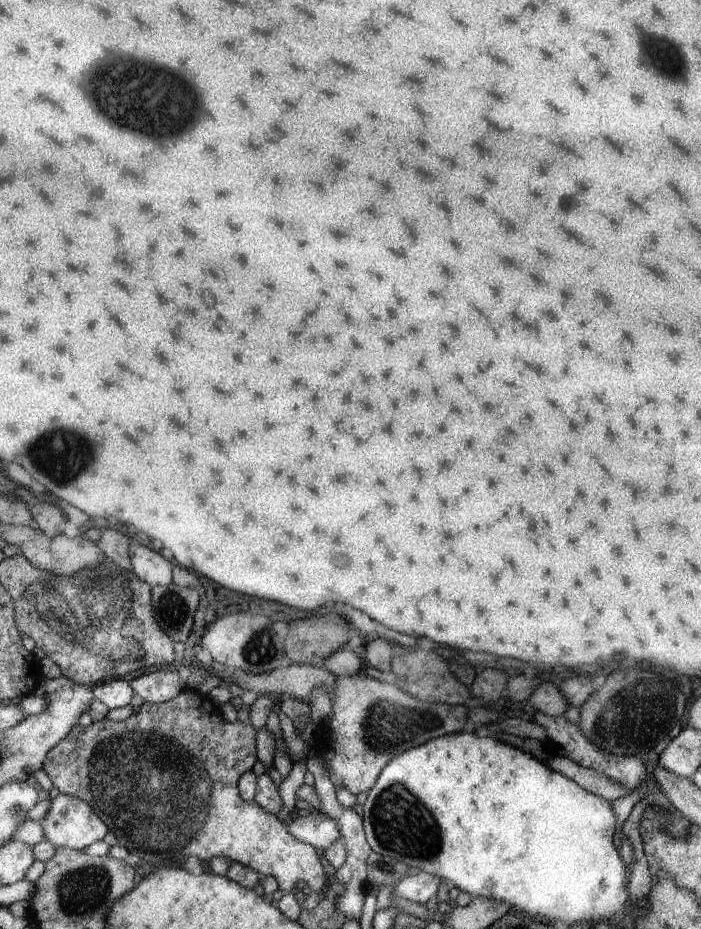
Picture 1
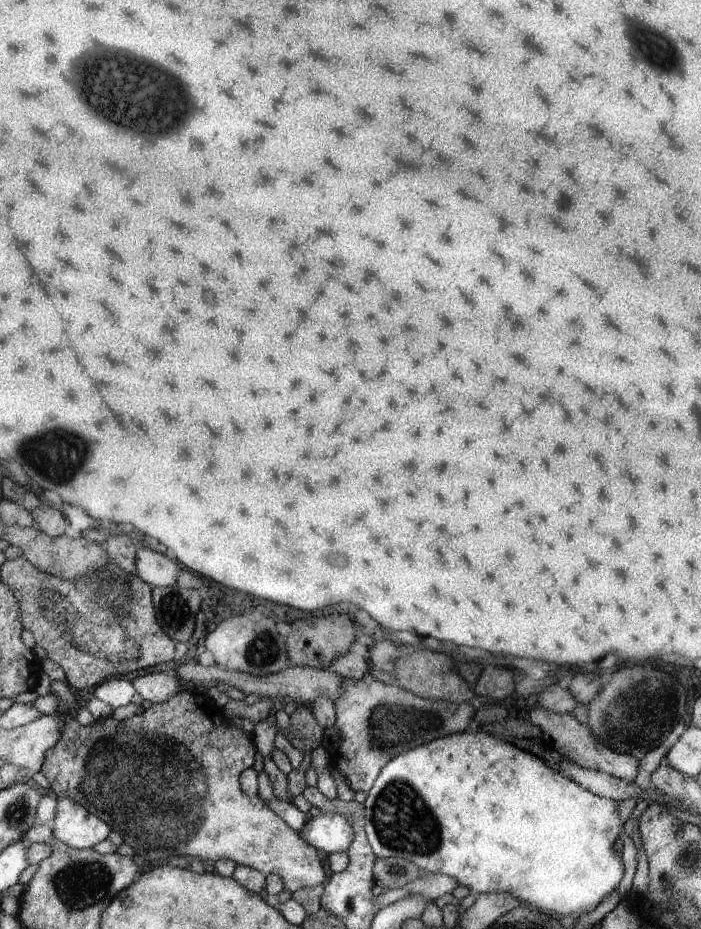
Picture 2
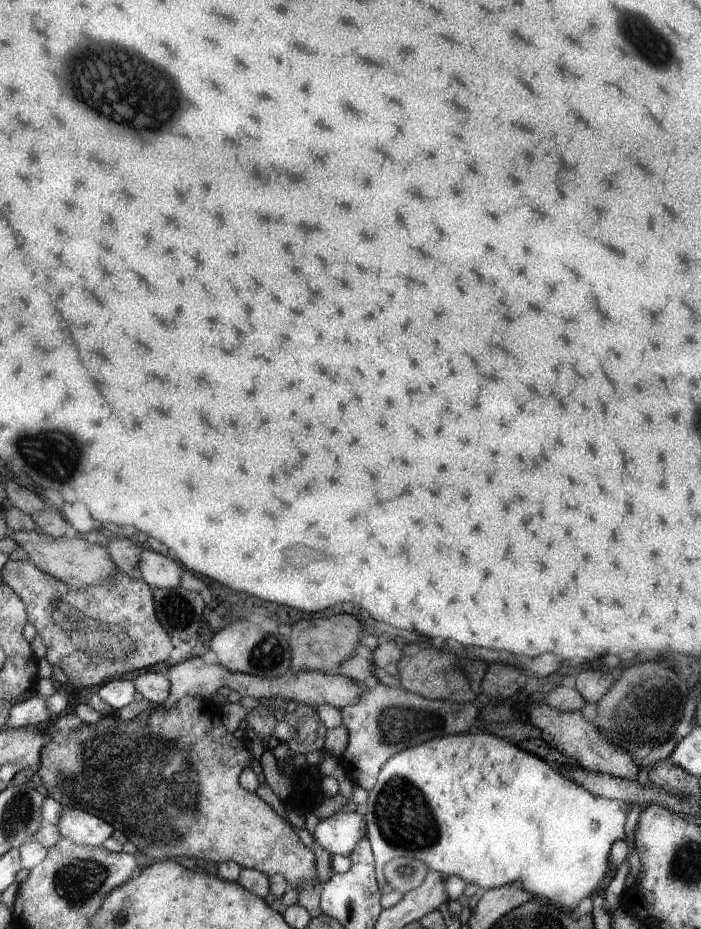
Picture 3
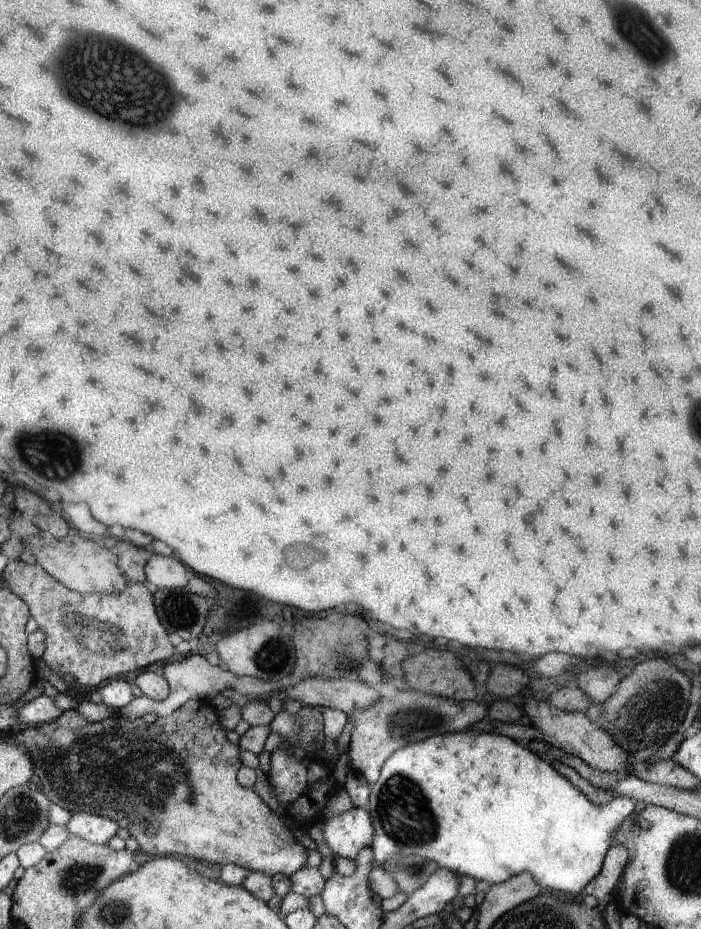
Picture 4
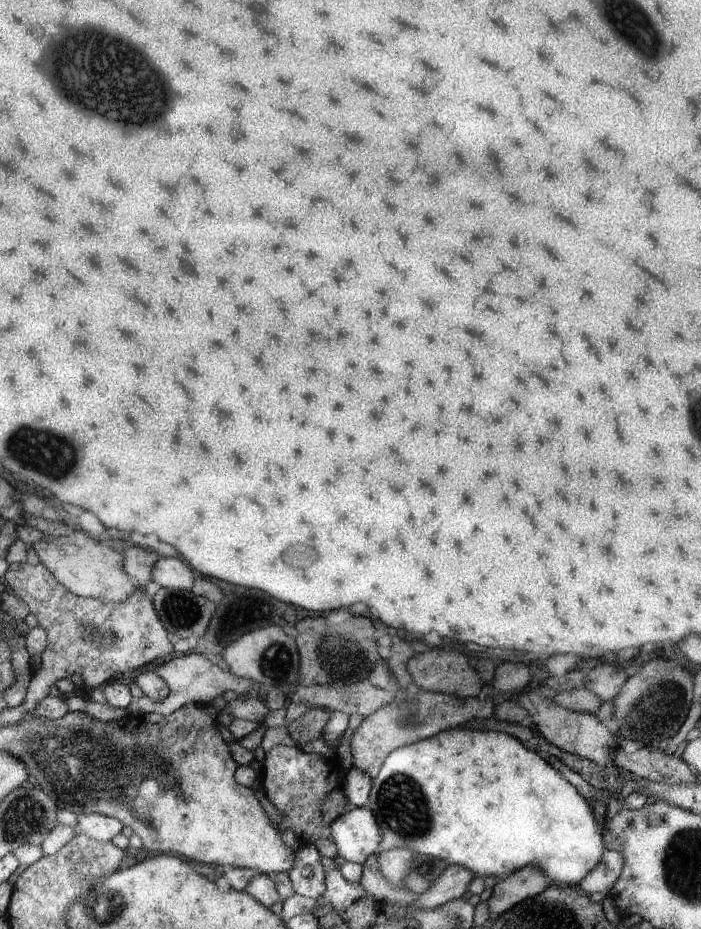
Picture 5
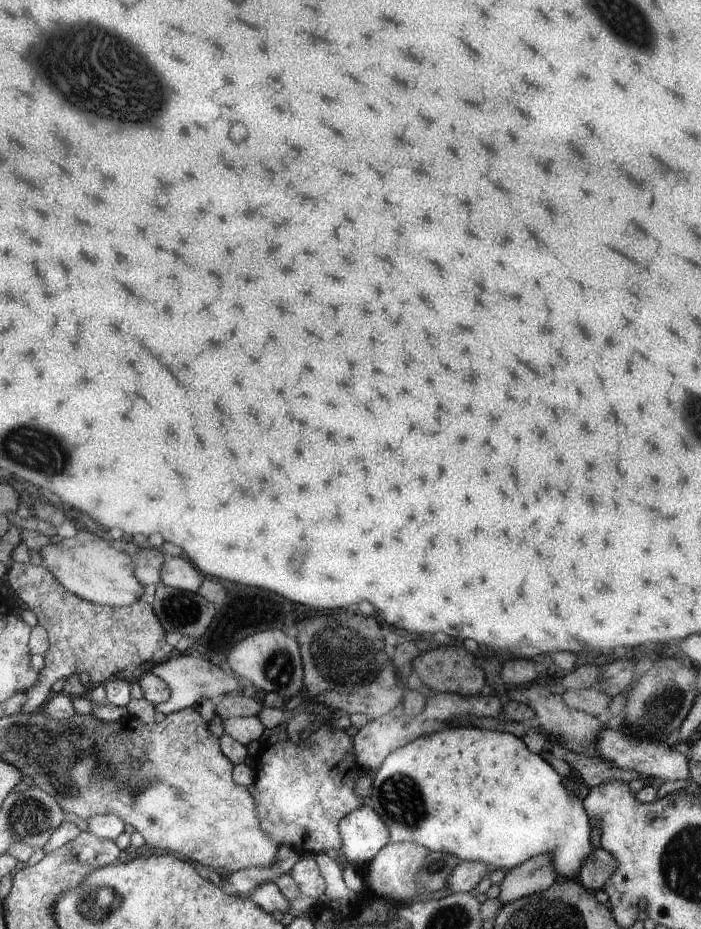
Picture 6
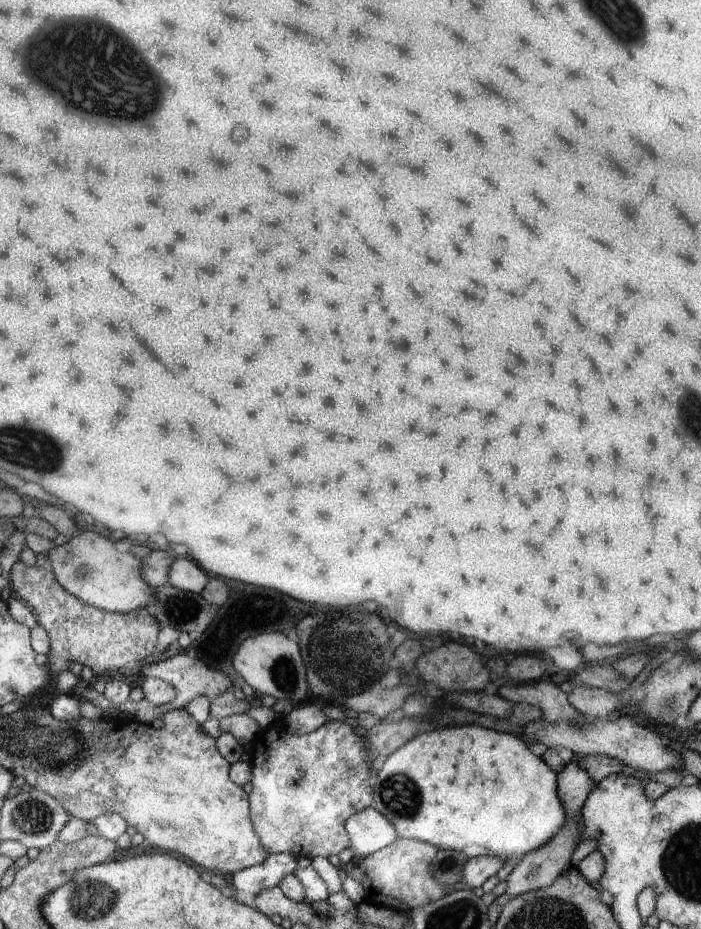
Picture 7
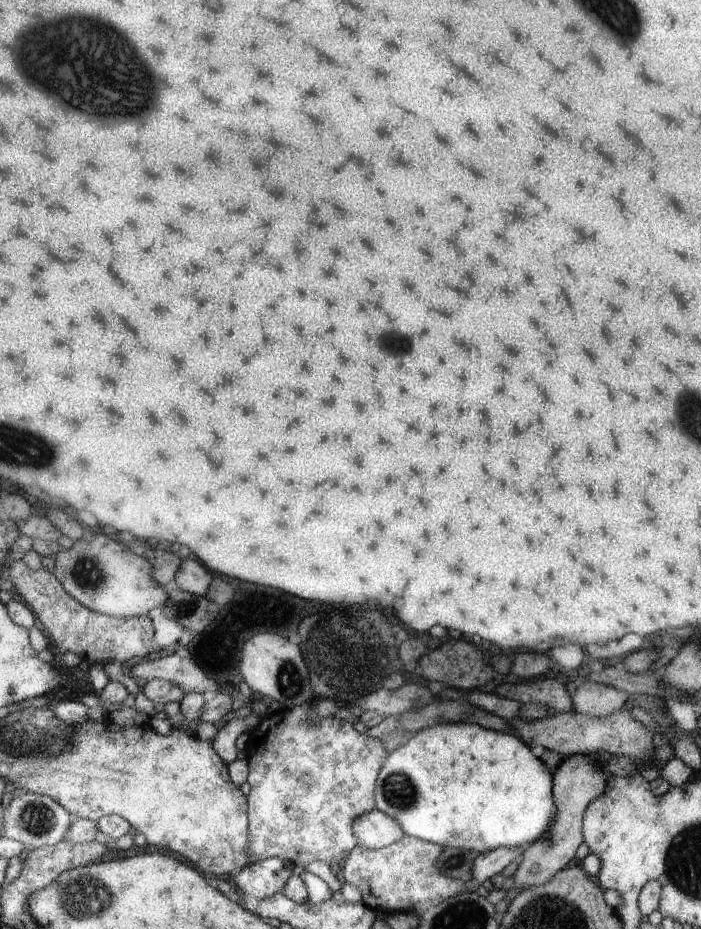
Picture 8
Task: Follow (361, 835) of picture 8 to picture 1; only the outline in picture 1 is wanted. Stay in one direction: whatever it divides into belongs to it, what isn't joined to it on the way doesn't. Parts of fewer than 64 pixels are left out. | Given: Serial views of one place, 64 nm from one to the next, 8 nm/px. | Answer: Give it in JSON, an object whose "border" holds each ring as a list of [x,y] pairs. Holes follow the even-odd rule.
{"border":[[[311,812],[307,816],[289,816],[285,820],[285,826],[297,840],[313,846],[319,852],[327,850],[335,840],[341,840],[339,828],[335,826],[333,818],[321,812]]]}

